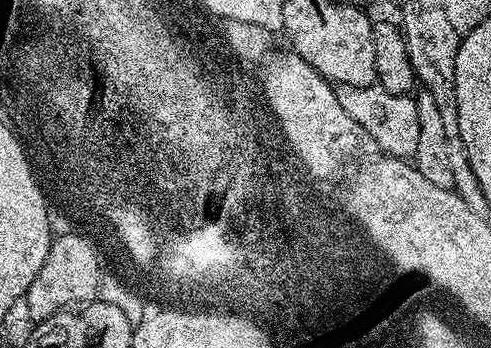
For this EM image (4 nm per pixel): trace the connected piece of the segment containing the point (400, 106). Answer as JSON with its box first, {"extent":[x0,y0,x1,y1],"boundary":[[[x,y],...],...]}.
{"extent":[336,85,419,160],"boundary":[[[379,85],[371,87],[342,87],[336,88],[339,105],[344,111],[359,121],[366,136],[378,147],[378,152],[394,159],[408,160],[415,153],[415,145],[419,143],[419,109],[413,95],[396,95],[387,93]]]}

